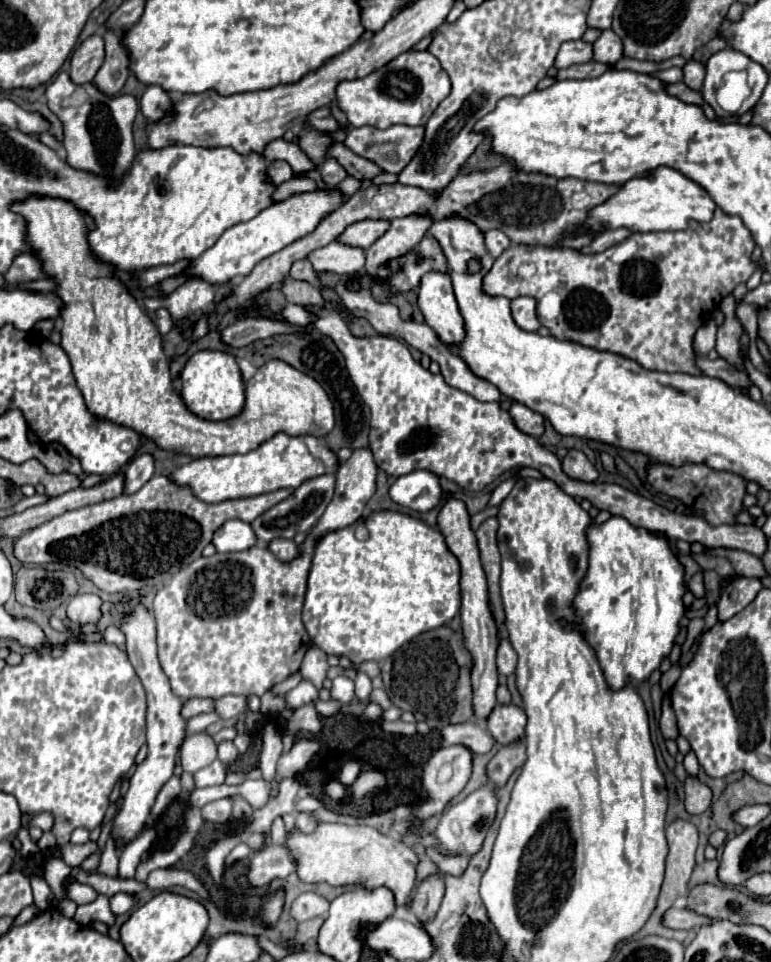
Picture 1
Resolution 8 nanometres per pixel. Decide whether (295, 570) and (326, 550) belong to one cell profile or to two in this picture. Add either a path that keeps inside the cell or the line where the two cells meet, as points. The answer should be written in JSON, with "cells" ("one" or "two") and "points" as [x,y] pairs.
{"cells":"two","points":[[312,644],[311,636],[305,625],[303,625],[302,608],[316,544],[327,533],[337,529],[344,529],[358,522],[365,515]]}

